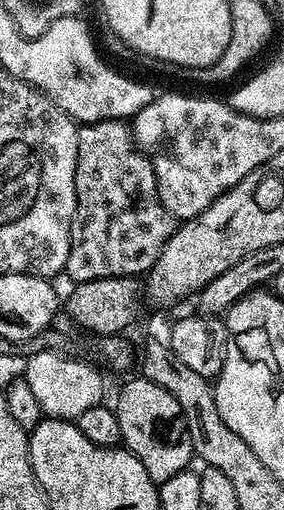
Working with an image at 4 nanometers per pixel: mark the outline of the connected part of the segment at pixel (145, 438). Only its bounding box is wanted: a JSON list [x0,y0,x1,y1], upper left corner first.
[115,377,194,484]

